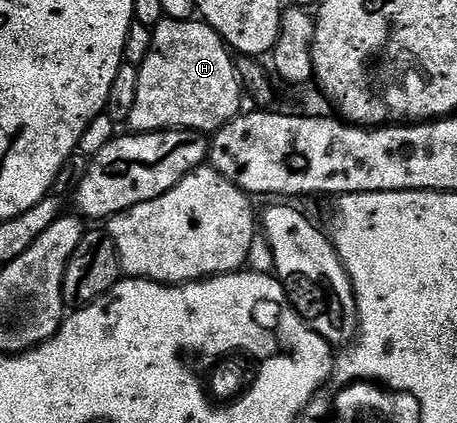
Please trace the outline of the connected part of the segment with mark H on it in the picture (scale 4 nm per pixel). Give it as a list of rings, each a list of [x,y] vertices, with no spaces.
[[[164,17],[153,27],[151,51],[138,67],[137,101],[126,125],[134,133],[150,134],[161,130],[214,132],[229,124],[239,117],[239,105],[245,102],[243,83],[231,57],[223,37],[206,22]]]

